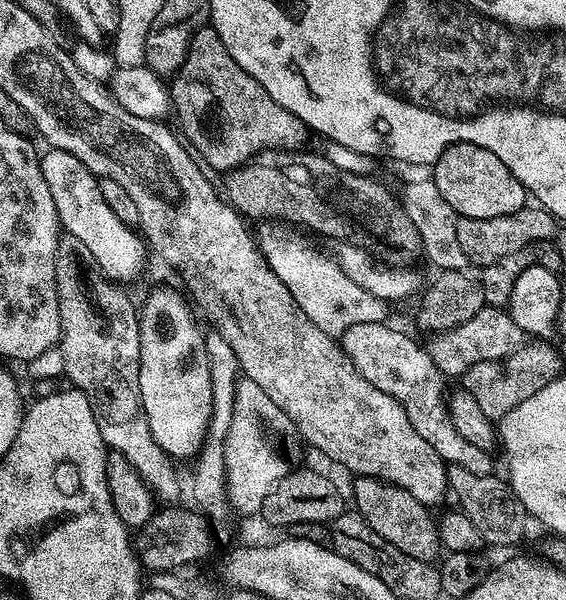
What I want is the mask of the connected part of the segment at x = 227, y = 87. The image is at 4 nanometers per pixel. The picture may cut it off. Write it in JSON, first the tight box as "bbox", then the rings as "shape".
{"bbox":[171,25,299,173],"shape":[[[212,25],[201,27],[191,37],[185,60],[177,74],[172,76],[171,92],[175,115],[178,115],[181,121],[182,132],[180,131],[180,134],[187,140],[188,146],[206,164],[209,162],[215,170],[221,171],[220,173],[228,173],[233,168],[247,163],[260,151],[293,149],[298,146],[299,124],[296,117],[287,109],[283,109],[283,105],[271,101],[271,97],[265,92],[263,85],[259,85],[259,81],[255,81],[255,77],[251,77],[243,69],[239,69],[239,65],[233,60],[227,49],[227,45],[223,45],[219,33]]]}

